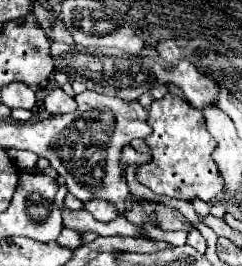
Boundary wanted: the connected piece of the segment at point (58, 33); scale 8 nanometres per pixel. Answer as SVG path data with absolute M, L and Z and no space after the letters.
M55 21L53 24L52 33L54 39L57 40L58 42L69 44L69 46L74 46L75 43L73 37L71 36L71 33L67 31L65 25L58 25L58 24L60 24L59 21Z

